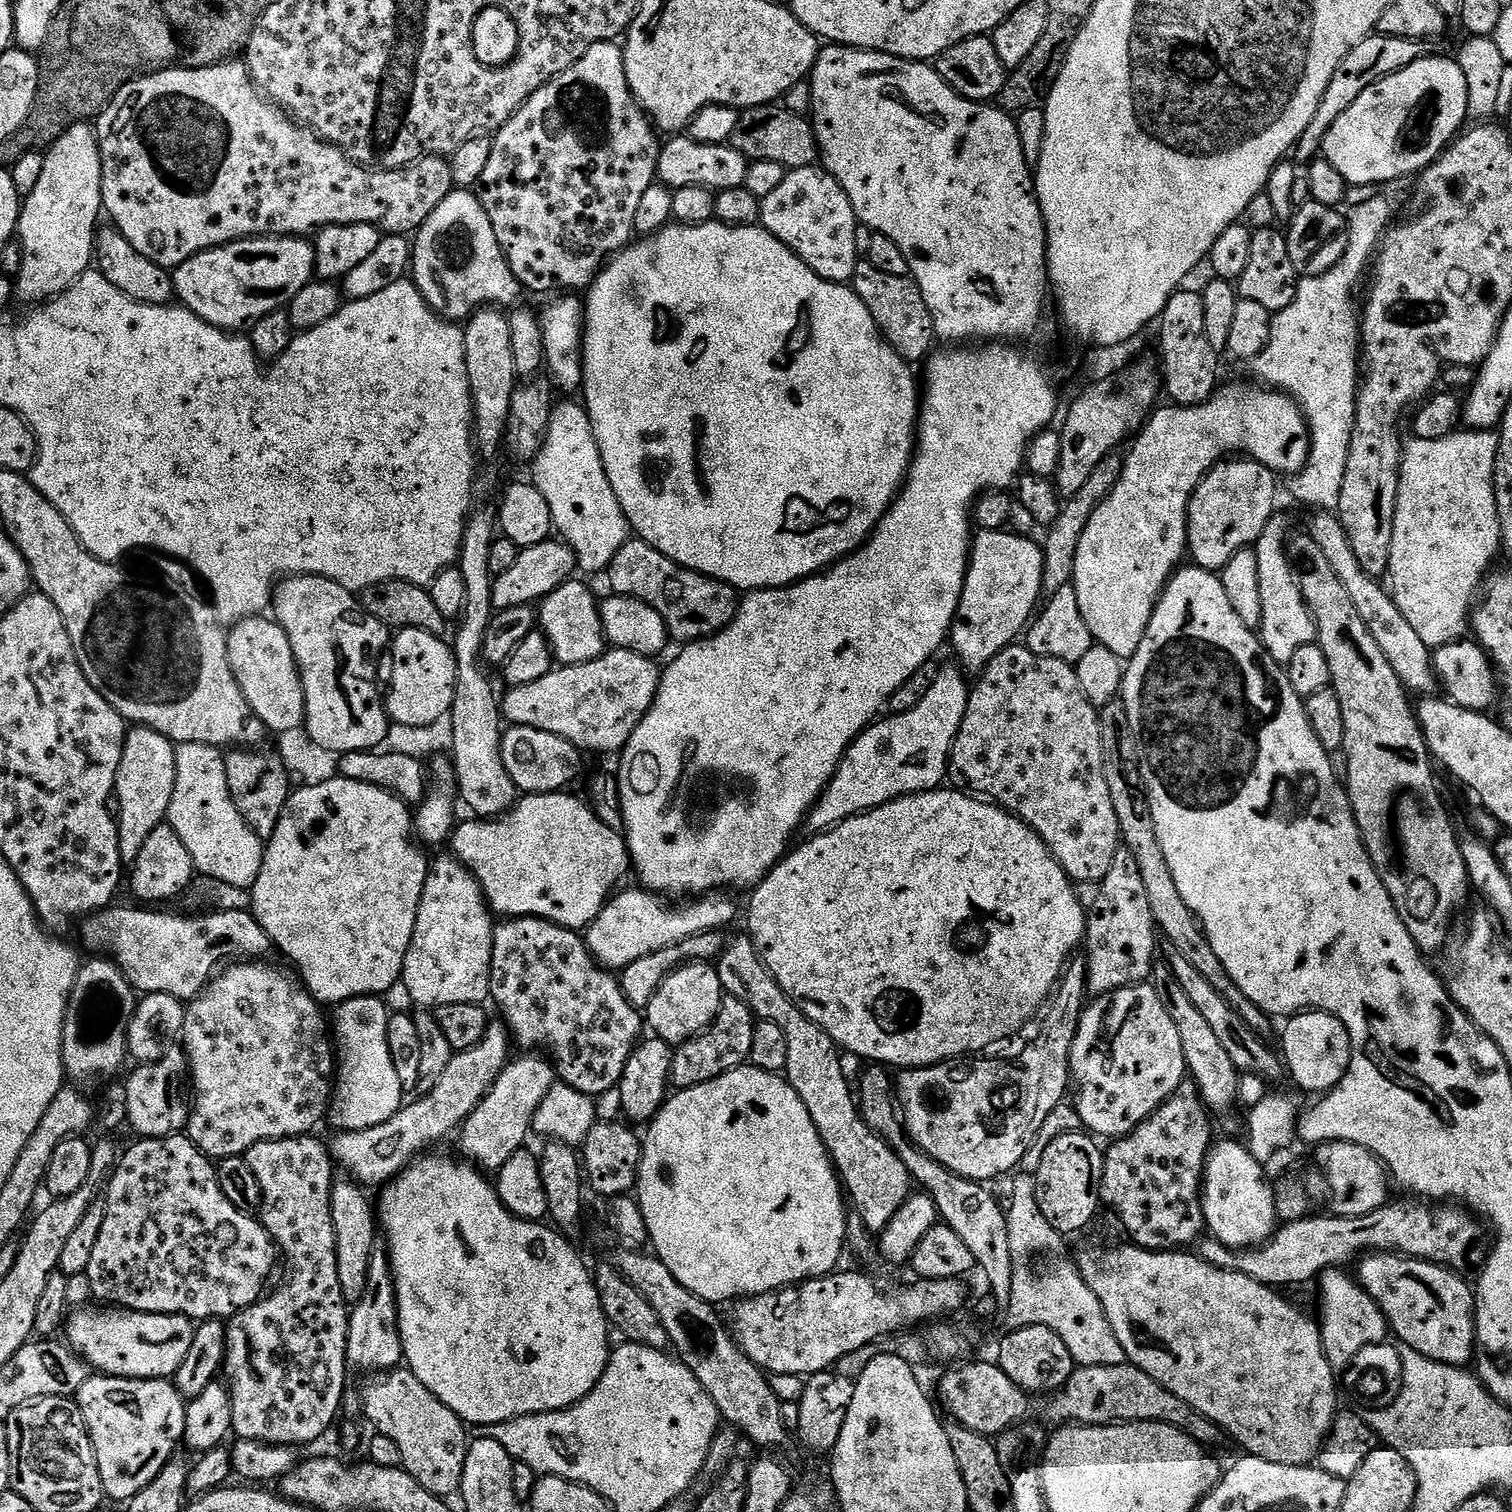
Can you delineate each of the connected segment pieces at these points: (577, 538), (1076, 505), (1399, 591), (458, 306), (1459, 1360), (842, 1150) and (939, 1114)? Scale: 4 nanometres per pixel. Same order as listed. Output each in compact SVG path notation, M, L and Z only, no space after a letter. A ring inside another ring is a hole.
M557 403L553 407L544 444L530 468L531 483L546 498L555 531L561 532L559 535L576 553L579 571L603 573L614 554L630 539L630 529L622 506L618 506L614 486L606 478L598 442L594 442L594 430L583 403Z
M1113 454L1096 467L1086 478L1082 488L1073 496L1067 497L1061 503L1058 518L1047 529L1048 537L1042 540L1044 550L1044 592L1050 594L1058 590L1063 584L1069 583L1074 570L1074 558L1078 550L1078 542L1082 538L1082 530L1086 530L1086 522L1094 514L1094 510L1112 492L1112 487L1118 482L1122 460L1119 455Z
M1453 430L1452 432L1440 438L1433 440L1421 440L1412 438L1412 441L1405 443L1402 448L1400 457L1400 481L1398 482L1398 498L1396 499L1396 513L1394 514L1394 538L1392 539L1392 549L1390 550L1390 562L1388 563L1387 575L1392 576L1392 588L1390 587L1390 595L1395 600L1398 610L1402 610L1402 618L1406 618L1406 622L1410 622L1410 626L1414 626L1414 631L1418 634L1418 638L1422 638L1422 642L1429 644L1429 647L1436 648L1441 644L1449 644L1451 640L1461 639L1469 631L1470 628L1470 613L1474 608L1474 599L1472 595L1476 592L1476 587L1480 584L1480 579L1484 576L1484 571L1492 564L1492 559L1496 556L1496 551L1501 551L1502 541L1500 538L1500 519L1498 518L1498 506L1496 505L1496 451L1500 449L1500 438L1495 431L1492 430Z
M453 190L420 225L414 236L411 271L416 271L414 283L421 290L441 288L444 291L444 308L447 319L453 322L464 322L481 306L512 306L522 293L522 285L510 270L504 251L500 248L498 238L494 234L494 226L490 226L490 218L480 205L480 197L472 190Z
M1374 1252L1365 1255L1359 1261L1358 1279L1379 1304L1388 1320L1393 1337L1401 1340L1404 1348L1418 1350L1418 1354L1426 1354L1426 1358L1434 1358L1434 1362L1468 1366L1473 1363L1476 1343L1476 1297L1471 1283L1464 1281L1461 1273L1429 1260L1415 1260L1413 1256L1401 1256L1395 1252Z
M741 934L733 944L731 941L720 953L715 970L720 976L727 995L741 1000L752 1011L753 1016L782 1026L782 1034L786 1034L786 1066L783 1075L786 1077L788 1085L798 1094L798 1098L802 1098L806 1110L810 1110L810 1118L814 1122L829 1156L832 1157L832 1163L850 1197L850 1204L855 1215L862 1218L862 1222L867 1226L869 1232L873 1234L883 1232L885 1226L890 1222L890 1218L894 1218L896 1211L908 1201L909 1196L913 1195L914 1181L906 1166L902 1164L900 1157L896 1156L887 1141L865 1122L861 1109L858 1107L857 1097L854 1095L853 1085L852 1088L848 1085L848 1076L844 1073L843 1062L840 1061L841 1049L830 1038L830 1034L826 1034L826 1030L822 1030L822 1026L818 1026L813 1020L806 1018L806 1014L802 1014L802 1010L798 1010L796 1003L784 993L782 986L773 978L772 971L761 962L760 956L752 944L751 936Z
M1075 962L1069 963L1067 965L1066 971L1063 973L1062 976L1062 983L1059 985L1058 991L1055 993L1054 999L1051 1001L1050 1007L1047 1009L1048 1012L1048 1021L1044 1024L1044 1037L1041 1038L1040 1041L1037 1042L1037 1044L1028 1044L1025 1046L1024 1049L1020 1052L1020 1057L1017 1058L1017 1060L980 1060L984 1058L976 1058L973 1060L976 1060L973 1062L973 1064L964 1064L968 1062L960 1062L957 1063L955 1066L953 1066L951 1063L945 1062L943 1064L938 1064L930 1068L913 1068L911 1070L904 1070L899 1073L900 1076L900 1098L898 1094L898 1100L901 1104L904 1103L906 1107L908 1107L908 1118L906 1116L906 1129L909 1139L912 1140L913 1144L916 1144L917 1147L919 1147L922 1151L925 1152L930 1158L936 1160L938 1163L940 1163L942 1166L946 1167L951 1171L954 1175L960 1175L964 1179L968 1180L974 1180L979 1182L989 1182L988 1180L992 1180L995 1178L995 1176L1004 1176L1007 1174L1008 1171L1011 1170L1011 1168L1014 1168L1013 1170L1019 1169L1021 1165L1020 1163L1024 1160L1024 1155L1027 1154L1028 1151L1032 1148L1032 1143L1036 1140L1036 1135L1039 1134L1040 1131L1044 1128L1044 1123L1048 1120L1048 1115L1051 1114L1052 1111L1055 1110L1056 1107L1059 1106L1060 1103L1064 1100L1064 1095L1067 1094L1068 1088L1070 1092L1070 1069L1068 1066L1068 1055L1070 1054L1070 1050L1072 1049L1072 1043L1074 1042L1074 1034L1076 1033L1076 1024L1080 1021L1080 1013L1082 1009L1085 1007L1086 999L1084 1000L1084 996L1086 997L1086 968L1083 963L1075 964Z

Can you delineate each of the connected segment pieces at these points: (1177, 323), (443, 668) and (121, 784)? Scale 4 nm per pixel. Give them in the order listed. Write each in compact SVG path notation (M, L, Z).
M1178 290L1168 299L1164 307L1164 313L1158 321L1158 327L1160 327L1160 356L1164 359L1164 368L1162 364L1162 388L1166 396L1172 399L1169 401L1176 406L1204 404L1218 387L1218 381L1216 381L1218 353L1212 349L1206 338L1206 312L1203 295L1199 291L1184 291Z
M404 626L395 633L390 644L392 652L392 689L386 692L386 711L393 725L401 724L405 730L414 727L428 726L442 717L442 714L451 712L455 700L456 690L456 658L453 645L442 637L435 636L435 631L423 626Z
M136 726L124 737L124 749L118 766L118 774L116 775L114 800L115 803L120 803L120 812L118 808L120 858L125 865L135 865L146 838L150 838L150 834L154 834L157 826L165 823L168 807L174 794L174 782L176 781L176 750L177 745L156 728Z

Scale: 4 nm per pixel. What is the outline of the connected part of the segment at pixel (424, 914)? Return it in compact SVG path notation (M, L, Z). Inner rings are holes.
M455 858L449 860L440 860L431 865L428 869L426 886L420 895L420 905L418 906L418 918L414 922L414 934L410 938L410 946L404 953L404 971L402 973L402 988L412 995L412 1000L416 1006L423 1006L425 1009L432 1010L441 1004L457 1004L466 1002L467 1004L483 1005L489 999L490 989L490 970L492 969L492 929L494 927L494 916L488 907L487 900L484 899L484 891L480 889L480 884L476 881L475 876Z

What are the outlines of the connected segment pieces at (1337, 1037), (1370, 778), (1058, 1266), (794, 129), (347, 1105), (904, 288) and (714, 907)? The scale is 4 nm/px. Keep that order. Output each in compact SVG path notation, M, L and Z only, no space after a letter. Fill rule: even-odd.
M1305 1010L1289 1019L1284 1028L1284 1052L1282 1060L1286 1072L1300 1088L1308 1092L1324 1094L1343 1080L1350 1066L1352 1043L1346 1026L1338 1018L1319 1010Z
M1300 530L1297 536L1287 537L1286 551L1300 593L1312 611L1320 649L1330 662L1330 687L1338 694L1338 702L1342 702L1342 718L1346 718L1346 738L1342 752L1348 755L1346 791L1360 837L1364 839L1366 850L1377 865L1392 863L1396 867L1392 873L1384 876L1384 885L1406 930L1410 930L1410 938L1414 938L1420 951L1425 954L1436 952L1439 948L1441 951L1450 939L1448 927L1452 924L1452 915L1463 906L1464 899L1470 893L1470 885L1460 849L1461 837L1456 836L1456 828L1448 817L1448 808L1436 789L1436 776L1432 773L1434 760L1424 741L1420 721L1416 718L1416 708L1408 701L1409 693L1398 674L1394 674L1394 666L1386 662L1382 646L1378 646L1378 642L1374 642L1374 634L1366 630L1366 622L1362 622L1358 606L1354 606L1350 594L1346 594L1346 586L1342 586L1338 574L1334 574L1334 566L1326 562L1326 554L1322 554L1318 542L1314 542L1307 531Z
M1019 1171L1012 1182L1012 1198L1010 1206L1006 1208L1006 1218L1008 1224L1008 1239L1010 1243L1010 1256L1012 1256L1012 1292L1010 1294L1010 1306L1004 1314L1006 1328L1009 1331L1014 1329L1024 1329L1026 1326L1042 1325L1054 1330L1066 1342L1066 1348L1070 1350L1071 1357L1074 1358L1077 1367L1086 1366L1114 1366L1127 1363L1125 1351L1118 1338L1114 1335L1114 1330L1110 1327L1108 1316L1102 1310L1101 1302L1094 1294L1085 1280L1081 1276L1080 1268L1075 1259L1067 1256L1067 1240L1063 1233L1057 1232L1046 1218L1042 1215L1041 1207L1037 1200L1037 1180L1035 1173L1031 1171ZM1050 1254L1056 1256L1048 1270L1040 1270L1036 1262L1036 1256Z
M776 102L743 109L730 143L749 161L778 162L786 170L807 168L815 165L818 160L816 129L812 127L811 119L807 115L791 112Z
M376 994L355 996L334 1008L334 1051L338 1067L330 1101L330 1120L332 1116L332 1124L340 1132L361 1132L384 1124L400 1111L406 1100L387 1038L390 1008L380 1000L383 999Z
M864 258L857 263L850 286L856 291L858 298L866 302L885 340L904 360L915 362L922 359L923 361L933 351L932 340L935 341L937 335L932 315L926 306L926 298L922 298L922 290L911 275L886 274Z
M640 886L635 887L629 892L617 891L586 929L588 951L597 964L609 970L622 970L630 966L630 962L646 958L646 954L670 948L703 932L727 929L727 924L736 912L730 901L704 900L708 898L693 899L696 901L685 908L671 908L668 905L671 903L663 895L649 892Z

